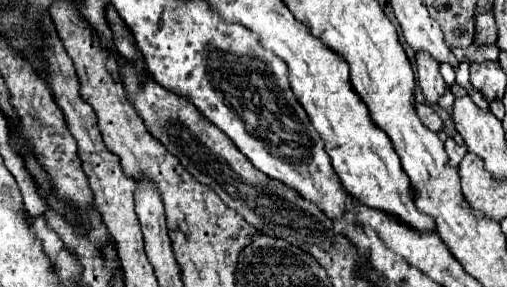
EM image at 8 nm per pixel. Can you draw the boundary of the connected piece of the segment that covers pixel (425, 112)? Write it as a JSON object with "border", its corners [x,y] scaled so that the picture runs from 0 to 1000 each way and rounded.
{"border":[[[819,362],[819,383],[822,383],[826,418],[830,418],[850,460],[874,453],[874,425],[870,425],[870,411],[858,397],[858,383],[854,383],[850,369],[842,369],[842,362]]]}

